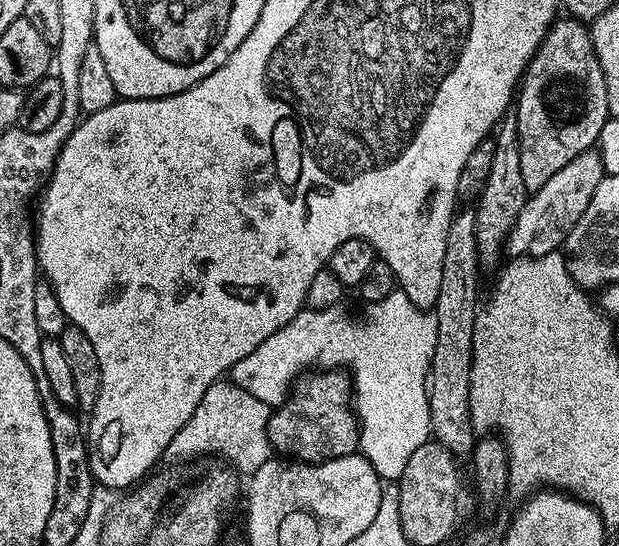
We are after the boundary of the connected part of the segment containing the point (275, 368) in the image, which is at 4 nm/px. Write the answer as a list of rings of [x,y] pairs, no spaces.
[[[399,288],[390,292],[385,299],[371,303],[367,309],[361,322],[351,322],[340,306],[298,311],[290,324],[278,328],[274,336],[266,336],[266,340],[254,348],[250,356],[244,356],[232,366],[230,381],[250,392],[250,396],[262,400],[262,404],[269,408],[279,408],[287,400],[290,387],[309,368],[347,367],[352,379],[356,421],[360,423],[359,453],[364,455],[381,480],[392,484],[402,476],[410,456],[432,438],[428,384],[434,360],[434,344],[438,344],[438,320],[435,313],[418,309],[410,296]]]

